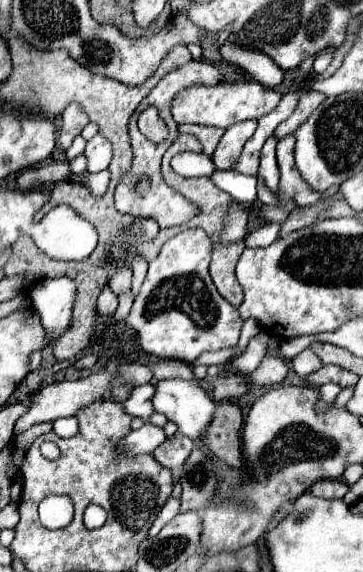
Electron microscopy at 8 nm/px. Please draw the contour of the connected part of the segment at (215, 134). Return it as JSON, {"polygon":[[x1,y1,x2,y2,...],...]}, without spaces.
{"polygon":[[181,124,179,126,179,132,187,132,187,134,193,134,201,144,203,144,203,154,211,156,215,152,215,146,217,142,221,140,223,132,221,128,213,128,213,126,195,126,195,124]]}

